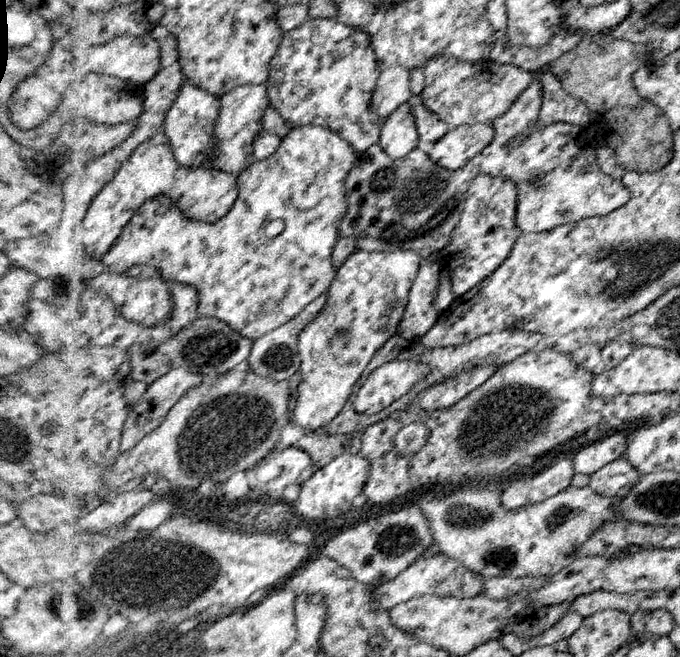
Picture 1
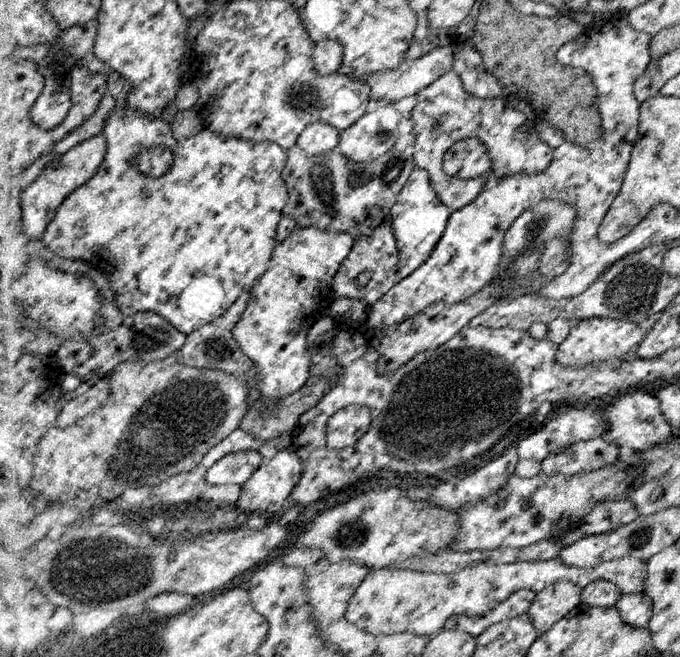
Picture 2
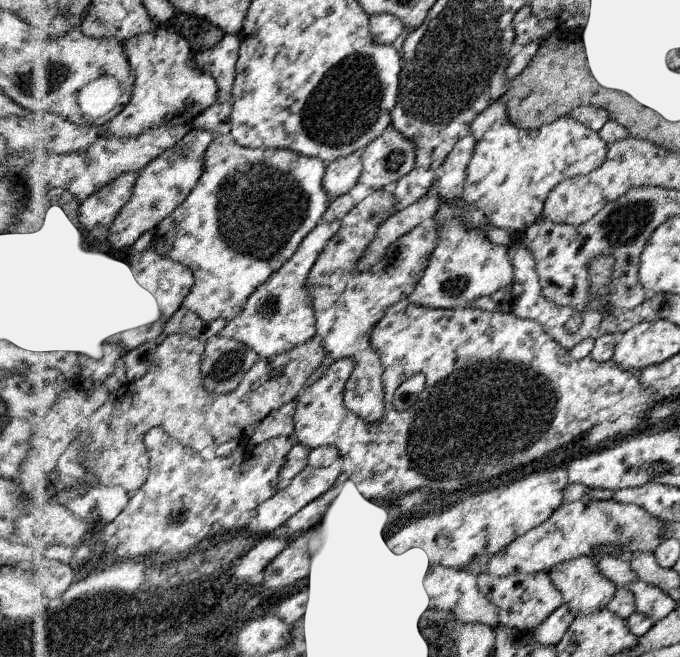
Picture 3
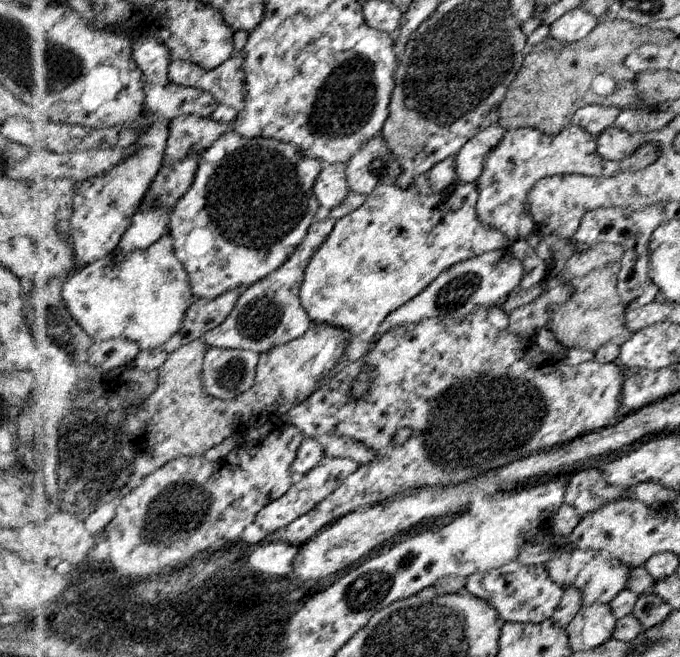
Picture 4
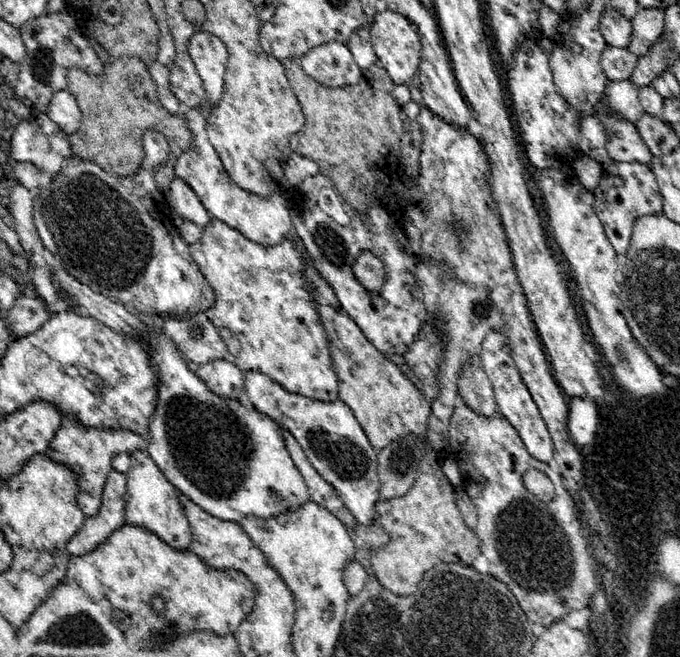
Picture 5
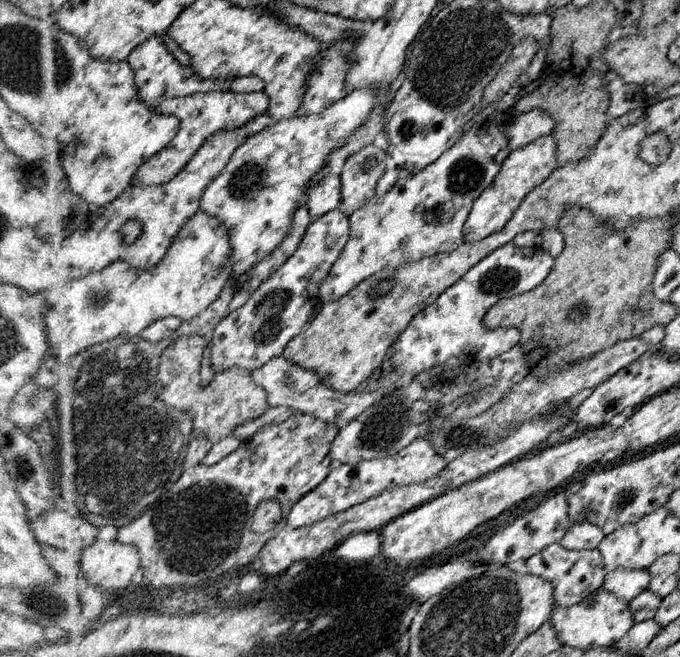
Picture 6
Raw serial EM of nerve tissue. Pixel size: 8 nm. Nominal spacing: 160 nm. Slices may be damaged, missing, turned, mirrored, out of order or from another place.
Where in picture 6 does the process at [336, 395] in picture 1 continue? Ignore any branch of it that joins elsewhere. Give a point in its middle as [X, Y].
[256, 335]

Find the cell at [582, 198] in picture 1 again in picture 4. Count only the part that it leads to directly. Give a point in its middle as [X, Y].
[510, 172]

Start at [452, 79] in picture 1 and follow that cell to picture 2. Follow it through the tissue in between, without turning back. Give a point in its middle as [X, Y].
[413, 76]

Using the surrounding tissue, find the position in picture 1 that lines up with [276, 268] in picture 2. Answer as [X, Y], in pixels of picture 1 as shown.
[344, 279]

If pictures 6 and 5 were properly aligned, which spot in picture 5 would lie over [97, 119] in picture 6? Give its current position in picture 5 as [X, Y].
[126, 607]

